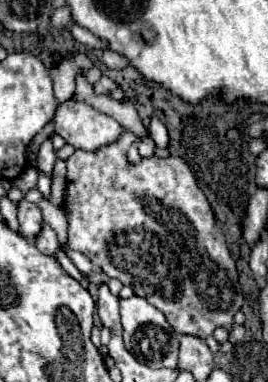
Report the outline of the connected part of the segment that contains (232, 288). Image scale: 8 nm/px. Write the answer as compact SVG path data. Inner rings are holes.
M123 128L123 134L111 142L109 146L103 146L101 150L95 150L95 152L85 152L85 150L75 150L71 158L67 158L67 188L65 188L65 202L63 202L63 210L67 214L67 222L69 222L69 228L67 228L67 234L69 234L69 248L71 250L79 250L83 252L95 266L99 266L109 278L117 278L121 280L125 286L131 286L135 294L153 294L153 296L147 296L147 300L159 308L167 322L173 326L173 330L177 334L193 334L193 336L199 336L199 338L207 338L213 334L213 330L217 326L225 326L227 330L231 330L233 326L233 316L241 310L241 304L243 304L243 296L241 296L241 288L239 288L239 280L237 280L237 268L235 268L235 260L231 258L229 254L229 248L227 248L227 242L225 242L225 236L221 232L221 228L217 226L215 222L215 216L213 216L213 210L203 194L203 190L197 186L197 180L189 168L189 164L181 158L181 156L167 156L167 158L157 158L157 156L151 156L151 158L141 158L139 164L131 164L127 160L127 150L129 146L137 140L137 134L129 132L127 128Z

